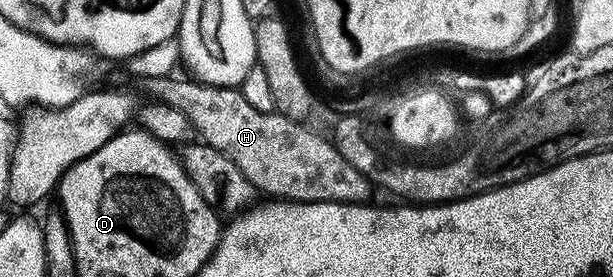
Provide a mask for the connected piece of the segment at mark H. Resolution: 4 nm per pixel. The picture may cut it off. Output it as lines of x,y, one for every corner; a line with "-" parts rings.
149,76
143,79
142,86
149,99
170,104
170,108
178,108
186,120
190,120
193,131
199,141
210,148
222,152
222,156
230,156
238,168
242,168
242,176
250,180
250,184
272,200
286,202
350,202
364,204
372,194
373,183
369,175
363,174
354,164
347,162
336,151
335,145
327,137
322,138
312,130
307,130
305,123
295,122
277,112
258,112
246,101
246,96
235,86
208,86
204,82
189,80
187,77

